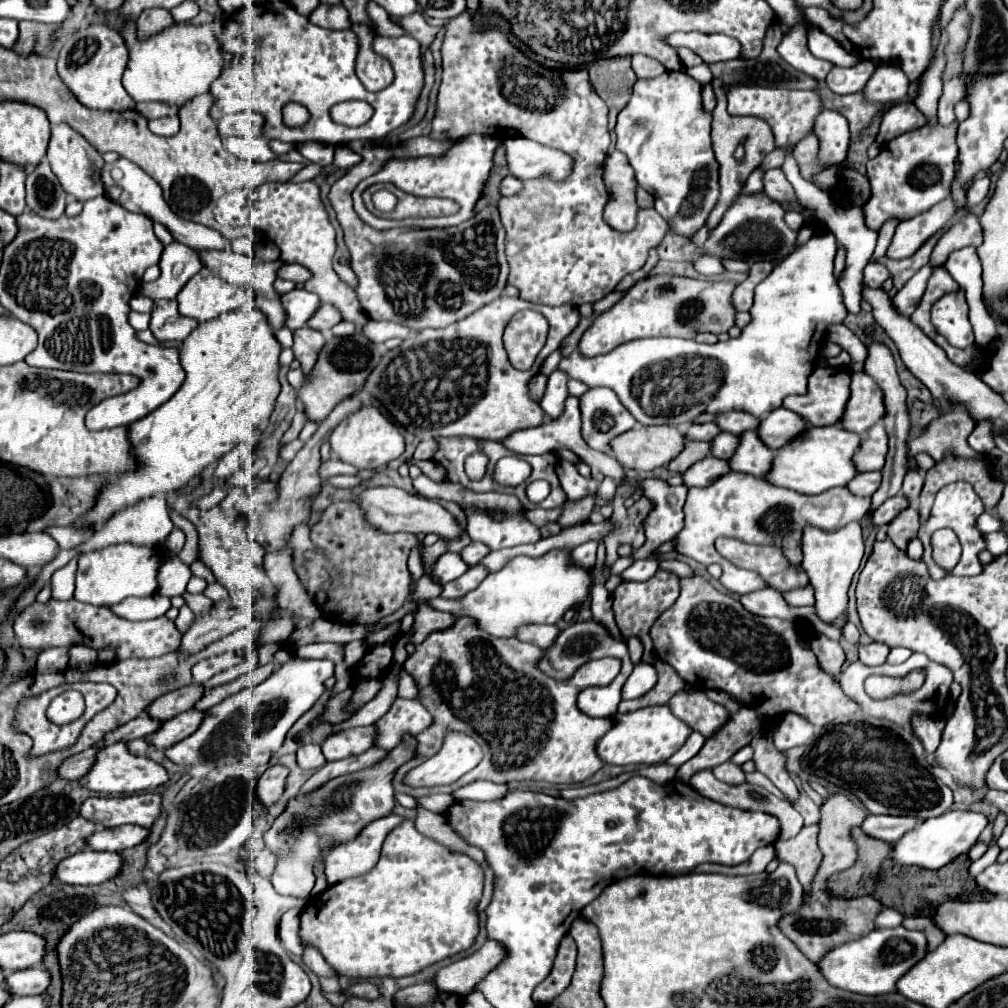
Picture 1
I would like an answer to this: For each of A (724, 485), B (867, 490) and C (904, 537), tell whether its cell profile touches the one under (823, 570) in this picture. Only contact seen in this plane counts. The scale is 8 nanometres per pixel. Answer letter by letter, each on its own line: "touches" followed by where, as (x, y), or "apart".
A: touches (822, 530)
B: apart
C: apart

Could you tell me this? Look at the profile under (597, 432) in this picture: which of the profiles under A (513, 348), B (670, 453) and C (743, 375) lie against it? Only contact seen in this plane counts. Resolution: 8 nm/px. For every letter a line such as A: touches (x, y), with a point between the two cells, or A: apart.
A: apart
B: touches (617, 436)
C: touches (619, 401)

